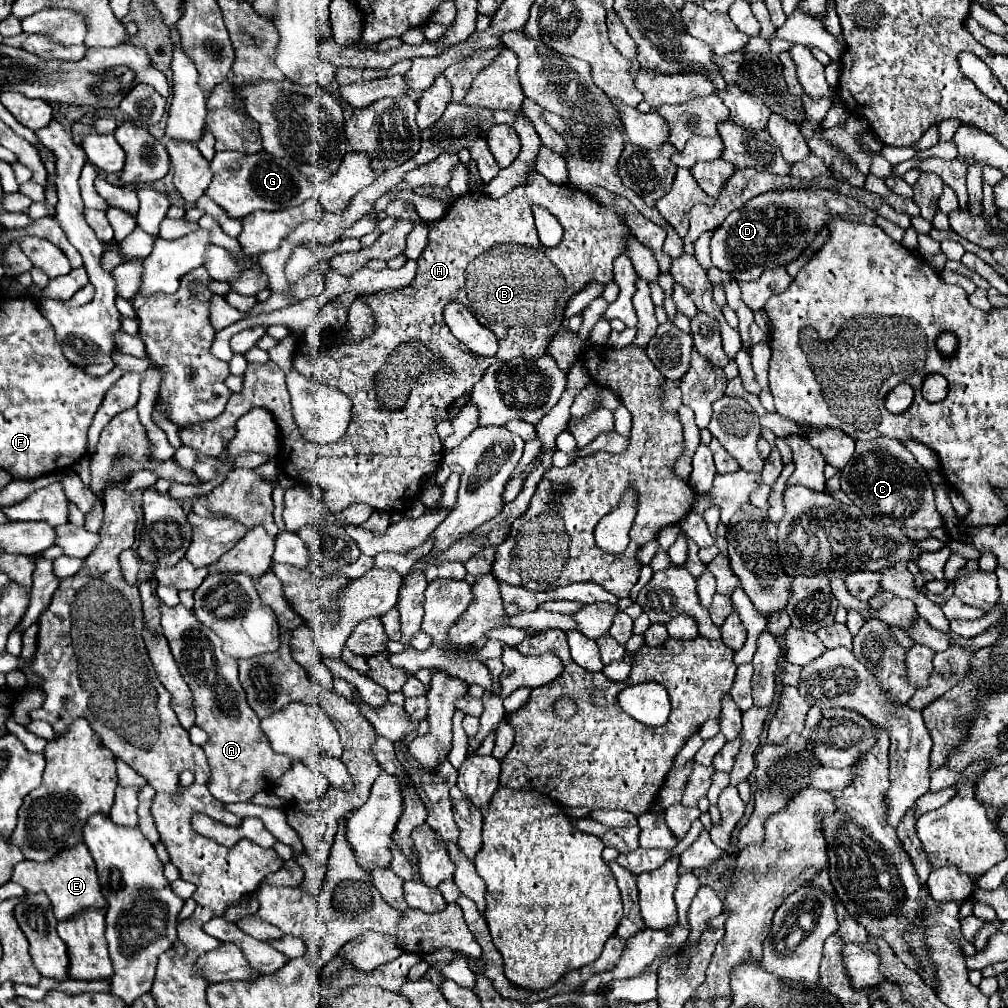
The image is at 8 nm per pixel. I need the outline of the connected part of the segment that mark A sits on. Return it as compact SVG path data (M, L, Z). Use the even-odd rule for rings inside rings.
M161 605L161 613L161 627L169 641L171 653L185 683L193 691L197 713L195 725L209 733L209 741L203 745L211 767L209 791L225 805L249 801L255 793L269 789L293 761L287 755L275 755L275 751L269 747L269 739L265 739L265 733L259 727L259 717L249 707L245 691L237 679L237 659L223 653L221 639L201 621L197 621L193 611L181 605Z

